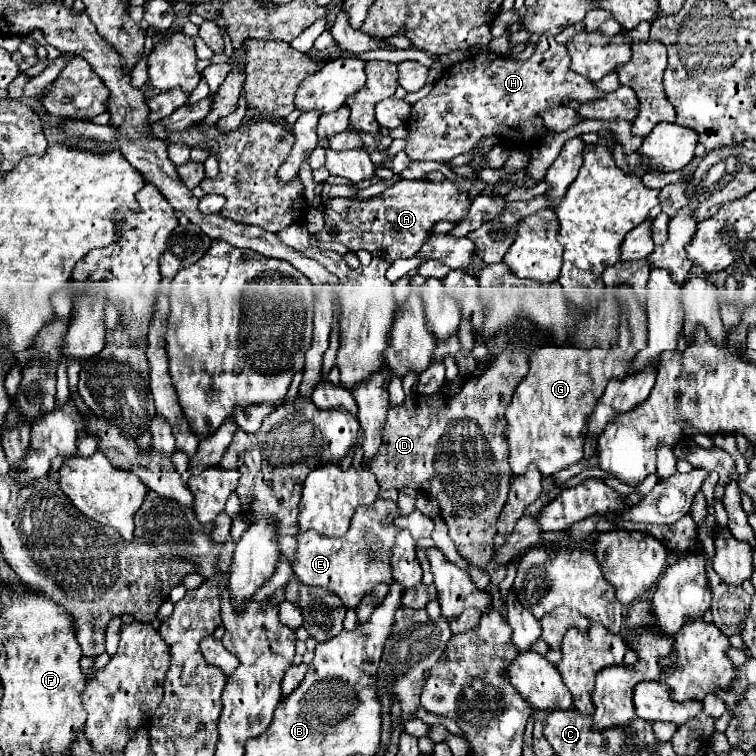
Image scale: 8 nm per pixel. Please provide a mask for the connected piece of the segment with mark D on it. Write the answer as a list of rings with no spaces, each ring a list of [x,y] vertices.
[[[504,350],[492,364],[484,370],[480,378],[468,378],[462,390],[452,398],[442,398],[442,392],[432,396],[406,398],[402,406],[392,406],[388,410],[388,420],[384,426],[382,446],[378,454],[370,460],[370,470],[376,474],[382,490],[388,488],[414,488],[426,490],[440,504],[440,516],[448,526],[448,534],[456,544],[460,556],[464,556],[472,566],[484,566],[494,554],[496,522],[506,504],[510,488],[510,464],[508,464],[508,440],[506,440],[506,406],[520,380],[528,374],[528,356],[522,350]]]

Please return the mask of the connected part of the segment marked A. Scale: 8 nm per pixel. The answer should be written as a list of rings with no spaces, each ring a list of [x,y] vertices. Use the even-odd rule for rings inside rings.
[[[448,178],[442,182],[398,180],[372,200],[330,200],[324,208],[326,226],[316,234],[316,238],[322,242],[340,242],[350,250],[368,250],[372,256],[384,256],[384,260],[410,258],[420,250],[420,244],[428,238],[428,232],[436,222],[460,222],[468,214],[470,206],[472,198],[468,190],[462,190]]]

